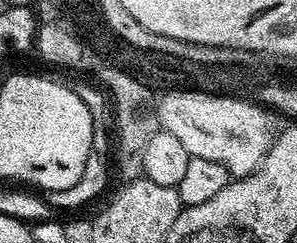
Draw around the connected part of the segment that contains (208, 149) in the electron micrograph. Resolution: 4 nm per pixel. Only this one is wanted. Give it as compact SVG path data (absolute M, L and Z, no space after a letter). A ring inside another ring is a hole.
M176 89L176 93L178 97L166 97L166 101L162 101L162 121L166 121L170 129L174 129L172 135L176 135L180 143L184 143L184 151L188 151L191 157L212 159L212 163L220 163L234 179L246 177L261 167L262 160L273 147L276 136L276 128L274 129L273 123L270 122L270 117L272 117L270 109L238 97L221 97L220 94L208 94L188 89Z

